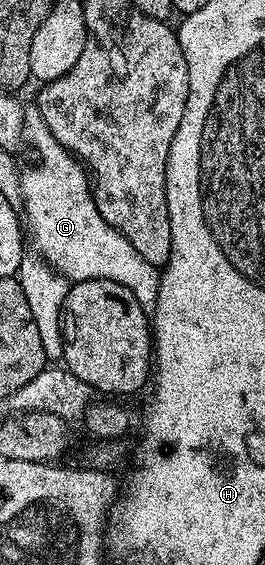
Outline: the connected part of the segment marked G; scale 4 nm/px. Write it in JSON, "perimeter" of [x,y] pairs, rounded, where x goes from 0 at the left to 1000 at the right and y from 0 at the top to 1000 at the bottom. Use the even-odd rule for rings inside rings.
{"perimeter":[[[117,188],[94,198],[94,248],[117,253],[125,267],[147,274],[147,292],[83,306],[87,315],[87,359],[79,363],[83,381],[94,384],[98,402],[109,405],[109,425],[132,430],[128,444],[158,453],[211,481],[226,483],[257,499],[291,496],[423,496],[426,499],[457,499],[487,513],[502,513],[502,527],[517,527],[517,535],[532,535],[532,542],[558,549],[581,547],[592,535],[592,520],[600,519],[600,490],[604,476],[589,469],[547,464],[547,457],[532,457],[532,450],[502,439],[502,428],[487,428],[487,421],[460,418],[426,400],[411,400],[411,393],[396,393],[396,386],[381,382],[366,365],[358,363],[358,342],[351,338],[351,320],[336,310],[332,299],[287,278],[272,276],[253,264],[234,262],[200,244],[200,237],[181,230],[158,207],[147,205],[143,189]]]}

